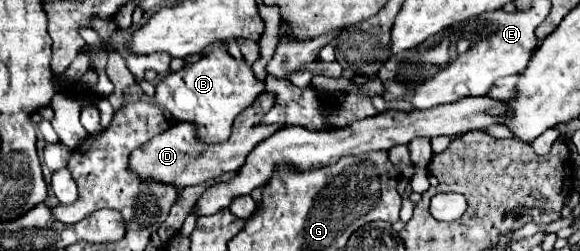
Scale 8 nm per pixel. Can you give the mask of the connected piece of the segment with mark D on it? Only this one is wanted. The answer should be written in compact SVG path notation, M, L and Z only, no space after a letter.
M263 93L249 109L245 109L235 125L233 125L233 133L227 141L217 143L217 145L207 145L203 141L197 141L197 127L189 125L189 123L175 123L173 129L153 137L153 141L147 141L145 145L141 145L139 149L135 149L131 153L129 159L129 167L141 177L141 179L155 179L155 181L163 181L163 183L171 183L179 189L189 187L189 185L197 185L203 183L207 179L215 179L223 173L235 171L245 163L245 157L255 149L257 143L261 143L263 139L271 137L275 131L283 129L285 125L265 125L261 123L263 115L273 107L273 93Z

